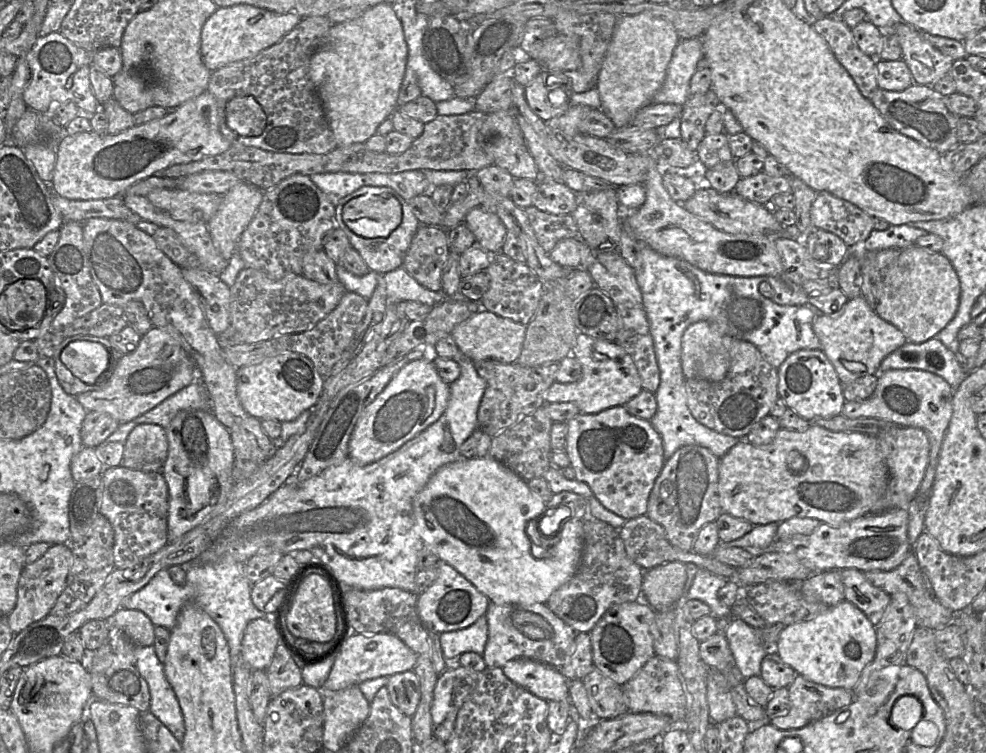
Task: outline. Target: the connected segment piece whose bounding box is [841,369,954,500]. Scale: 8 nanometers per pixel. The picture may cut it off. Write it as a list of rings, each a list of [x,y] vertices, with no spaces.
[[[894,369],[879,375],[872,396],[864,401],[845,402],[842,416],[847,418],[877,418],[903,427],[922,429],[930,445],[929,462],[919,485],[917,496],[928,499],[933,485],[941,445],[952,417],[954,390],[942,377],[922,370]]]

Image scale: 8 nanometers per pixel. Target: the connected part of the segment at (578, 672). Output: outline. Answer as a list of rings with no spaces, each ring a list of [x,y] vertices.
[[[577,633],[573,654],[568,664],[559,670],[570,682],[582,680],[594,668],[590,633]]]

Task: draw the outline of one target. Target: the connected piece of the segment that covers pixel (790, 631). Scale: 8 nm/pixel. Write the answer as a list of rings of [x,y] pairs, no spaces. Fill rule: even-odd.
[[[844,599],[810,620],[785,626],[774,651],[805,679],[852,691],[864,668],[874,659],[876,646],[876,627],[858,607]]]

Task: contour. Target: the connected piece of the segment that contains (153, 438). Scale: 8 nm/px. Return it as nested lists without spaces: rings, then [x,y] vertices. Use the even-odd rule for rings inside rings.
[[[141,424],[125,442],[122,466],[142,472],[159,472],[168,455],[166,429],[156,424]]]

